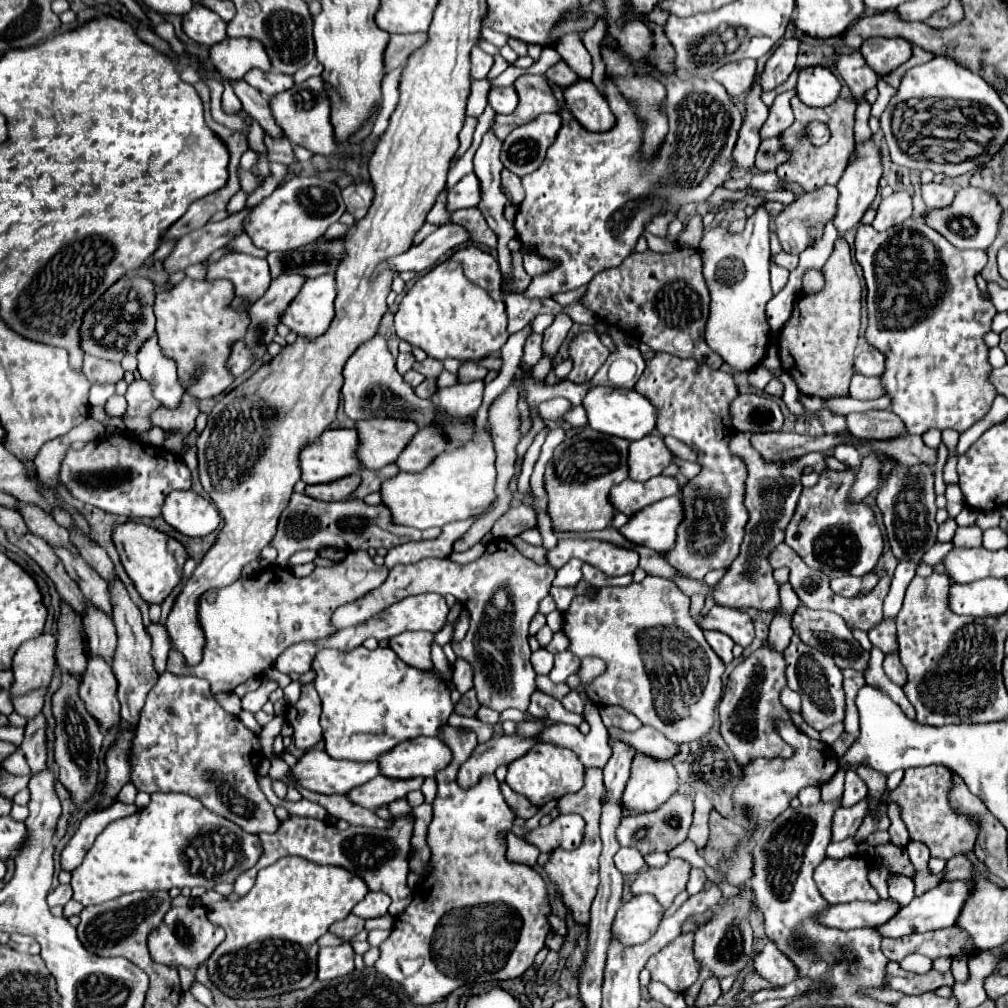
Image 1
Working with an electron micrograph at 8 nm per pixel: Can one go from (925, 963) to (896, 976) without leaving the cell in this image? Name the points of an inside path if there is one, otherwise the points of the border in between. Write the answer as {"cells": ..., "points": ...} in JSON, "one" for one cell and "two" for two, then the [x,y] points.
{"cells":"two","points":[[900,963],[901,968],[903,968],[903,970],[908,970],[909,972],[914,972],[915,974],[926,974],[927,972],[930,972],[933,969]]}

